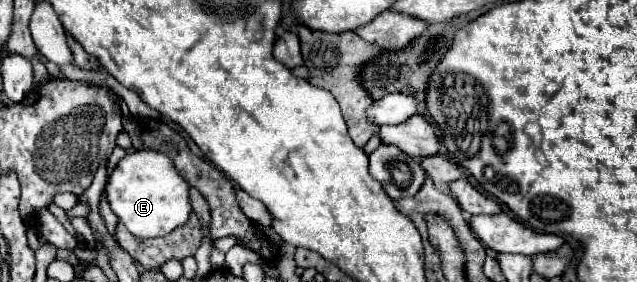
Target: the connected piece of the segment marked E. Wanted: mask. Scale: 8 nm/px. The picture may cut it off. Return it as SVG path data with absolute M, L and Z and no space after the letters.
M155 149L127 153L115 167L105 187L113 213L139 239L165 237L173 229L183 227L193 211L189 189L191 185L175 169L173 159Z

